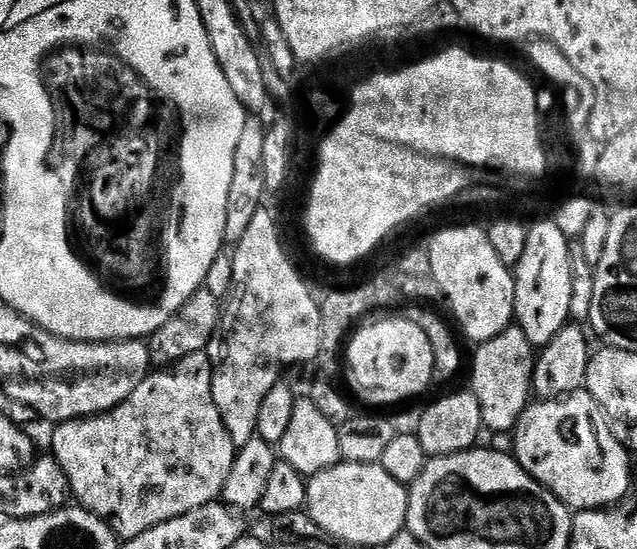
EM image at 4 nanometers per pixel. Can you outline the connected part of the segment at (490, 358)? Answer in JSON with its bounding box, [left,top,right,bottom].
[468,325,536,432]

